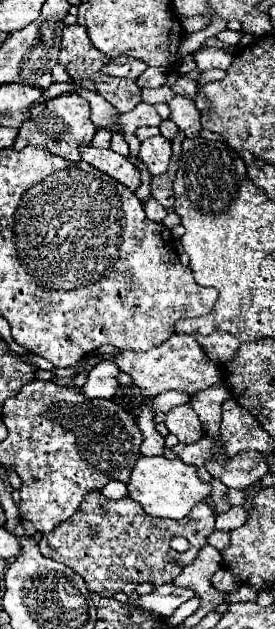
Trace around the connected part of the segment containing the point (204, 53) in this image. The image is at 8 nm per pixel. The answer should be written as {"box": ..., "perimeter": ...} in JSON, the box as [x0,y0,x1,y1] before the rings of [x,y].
{"box":[195,46,233,70],"perimeter":[[[203,46],[195,52],[195,64],[199,70],[209,70],[209,68],[227,70],[231,66],[231,60],[233,60],[233,54],[221,50],[221,48]]]}

